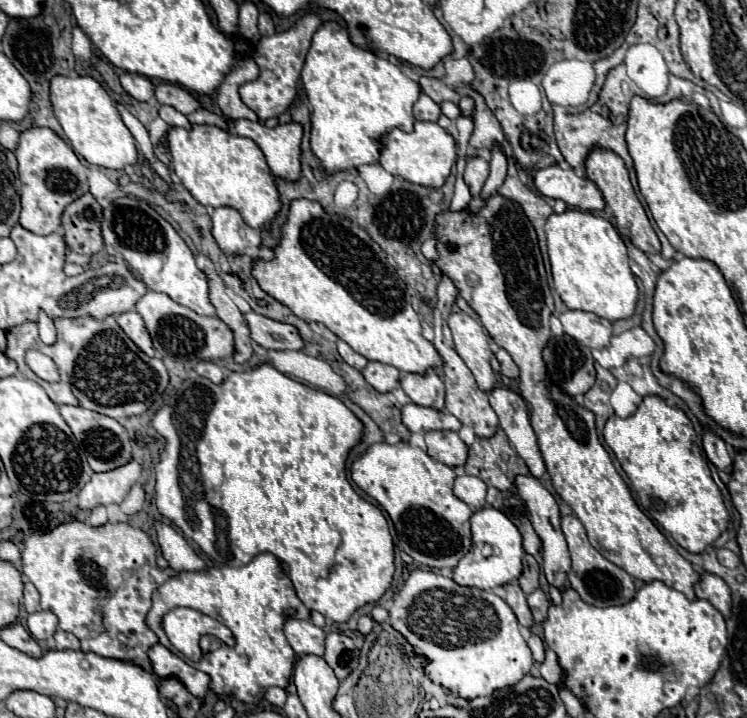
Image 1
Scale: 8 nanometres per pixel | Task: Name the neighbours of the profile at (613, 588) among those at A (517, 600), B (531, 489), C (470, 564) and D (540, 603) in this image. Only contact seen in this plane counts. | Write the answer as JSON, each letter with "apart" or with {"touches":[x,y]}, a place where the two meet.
{"A":"apart","B":{"touches":[566,544]},"C":"apart","D":"apart"}

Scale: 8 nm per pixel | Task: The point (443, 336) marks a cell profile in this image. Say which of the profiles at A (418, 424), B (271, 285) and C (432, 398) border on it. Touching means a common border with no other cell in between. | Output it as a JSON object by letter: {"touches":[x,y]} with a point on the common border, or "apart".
{"A":{"touches":[454,416]},"B":{"touches":[439,355]},"C":{"touches":[444,391]}}

